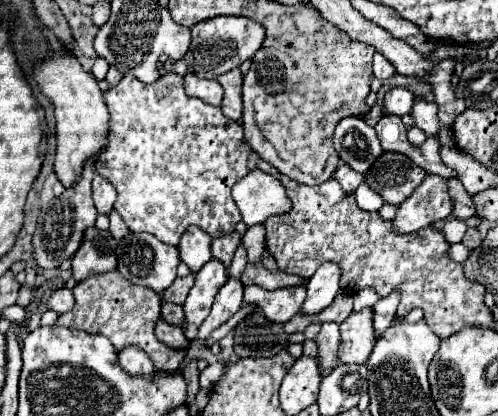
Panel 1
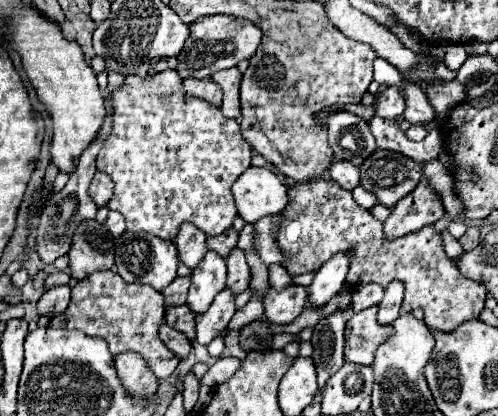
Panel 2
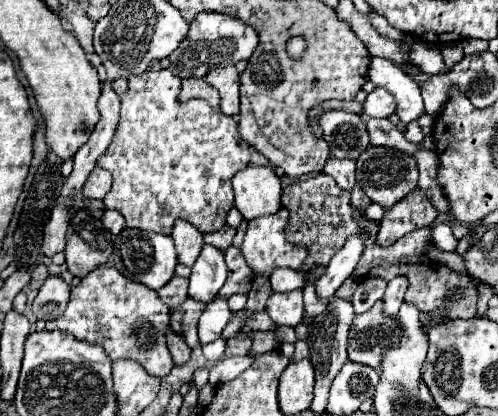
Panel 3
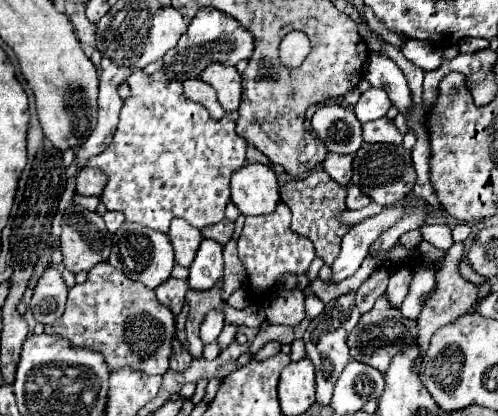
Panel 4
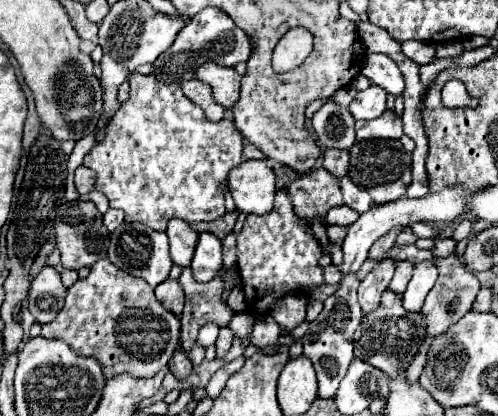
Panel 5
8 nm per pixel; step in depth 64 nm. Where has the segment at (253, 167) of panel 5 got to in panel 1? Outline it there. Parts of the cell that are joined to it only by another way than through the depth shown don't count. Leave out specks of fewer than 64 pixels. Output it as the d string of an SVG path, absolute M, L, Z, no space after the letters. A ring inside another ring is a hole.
M258 168L250 170L234 184L232 198L240 208L242 222L246 226L262 224L266 218L284 214L292 208L282 182Z

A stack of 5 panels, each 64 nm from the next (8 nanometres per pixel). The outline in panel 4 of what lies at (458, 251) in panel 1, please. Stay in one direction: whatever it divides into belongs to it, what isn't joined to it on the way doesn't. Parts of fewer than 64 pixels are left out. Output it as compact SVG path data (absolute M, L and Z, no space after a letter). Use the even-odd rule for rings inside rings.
M422 224L418 230L424 240L432 242L434 246L438 246L442 250L448 250L454 244L450 228L446 224Z

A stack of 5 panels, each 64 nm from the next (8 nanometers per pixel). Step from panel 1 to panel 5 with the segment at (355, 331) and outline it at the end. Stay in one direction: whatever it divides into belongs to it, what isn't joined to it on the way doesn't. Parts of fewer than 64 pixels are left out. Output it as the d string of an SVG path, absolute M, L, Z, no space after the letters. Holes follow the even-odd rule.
M386 290L382 294L380 306L372 314L366 314L362 318L362 322L360 322L360 326L356 328L356 334L354 334L354 354L356 354L356 358L372 364L374 368L386 372L388 376L396 376L396 372L400 372L400 368L408 368L410 366L410 362L418 354L418 346L422 342L424 342L424 316L420 316L416 312L404 312L402 294Z

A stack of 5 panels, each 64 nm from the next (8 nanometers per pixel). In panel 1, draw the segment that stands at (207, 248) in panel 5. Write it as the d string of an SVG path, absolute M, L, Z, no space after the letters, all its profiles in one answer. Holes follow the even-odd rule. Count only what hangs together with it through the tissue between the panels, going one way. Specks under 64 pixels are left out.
M216 258L208 260L204 268L196 274L196 282L188 292L188 298L184 302L184 312L186 312L186 336L188 340L196 338L196 328L200 322L208 316L210 306L214 302L216 292L226 284L228 274L226 266L220 264Z

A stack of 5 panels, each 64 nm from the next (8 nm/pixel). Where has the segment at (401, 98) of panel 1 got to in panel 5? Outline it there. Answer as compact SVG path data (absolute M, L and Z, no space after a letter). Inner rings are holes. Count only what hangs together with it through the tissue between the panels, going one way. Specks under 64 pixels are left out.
M380 86L360 90L350 104L350 112L356 120L378 118L386 110L386 92Z

